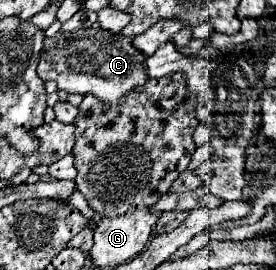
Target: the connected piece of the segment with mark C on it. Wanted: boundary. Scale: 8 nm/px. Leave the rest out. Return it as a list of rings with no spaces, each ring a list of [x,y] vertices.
[[[99,26],[79,28],[73,32],[59,30],[55,36],[43,40],[37,76],[47,82],[53,80],[59,90],[67,94],[93,94],[99,100],[113,104],[125,96],[129,90],[145,84],[145,56],[137,48],[133,48],[131,38],[123,34],[113,34]]]

